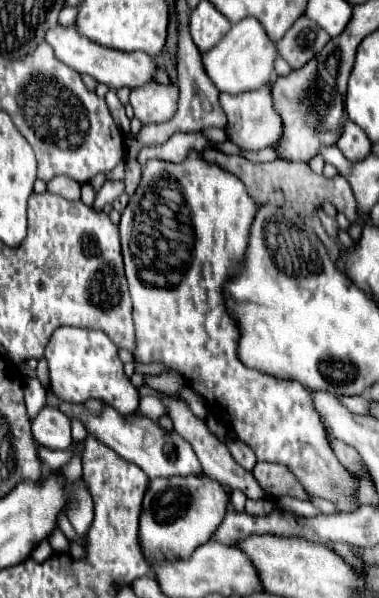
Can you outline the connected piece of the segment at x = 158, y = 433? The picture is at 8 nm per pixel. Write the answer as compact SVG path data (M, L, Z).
M58 404L58 410L64 412L70 420L80 420L90 436L94 436L98 442L114 450L118 456L122 456L126 462L136 464L142 468L150 480L154 478L168 478L168 476L188 476L188 474L202 474L200 462L192 450L192 446L180 438L176 432L162 430L156 422L142 418L142 416L122 416L112 406L104 406L102 412L94 414L86 410L84 404Z

